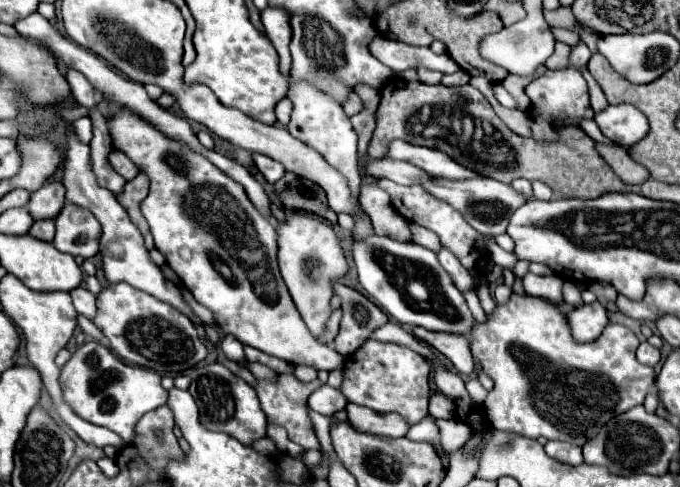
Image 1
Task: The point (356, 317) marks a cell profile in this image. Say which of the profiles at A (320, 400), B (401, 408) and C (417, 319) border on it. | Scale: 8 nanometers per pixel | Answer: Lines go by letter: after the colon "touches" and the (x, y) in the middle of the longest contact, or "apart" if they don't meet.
A: apart
B: touches (358, 347)
C: touches (380, 307)

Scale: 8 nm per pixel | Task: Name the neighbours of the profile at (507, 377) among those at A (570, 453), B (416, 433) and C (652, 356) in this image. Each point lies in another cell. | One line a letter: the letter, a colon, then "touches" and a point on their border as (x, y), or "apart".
A: touches (565, 441)
B: apart
C: touches (638, 360)

